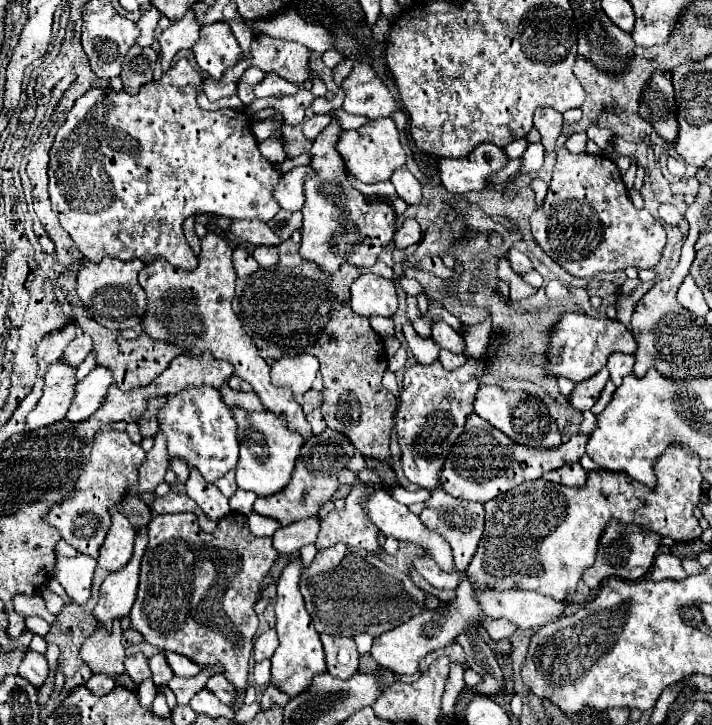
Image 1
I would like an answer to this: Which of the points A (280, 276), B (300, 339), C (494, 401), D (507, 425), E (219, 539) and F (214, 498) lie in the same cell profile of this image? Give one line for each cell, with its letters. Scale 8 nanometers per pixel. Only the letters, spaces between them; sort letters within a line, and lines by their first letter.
A B
C D
E
F

